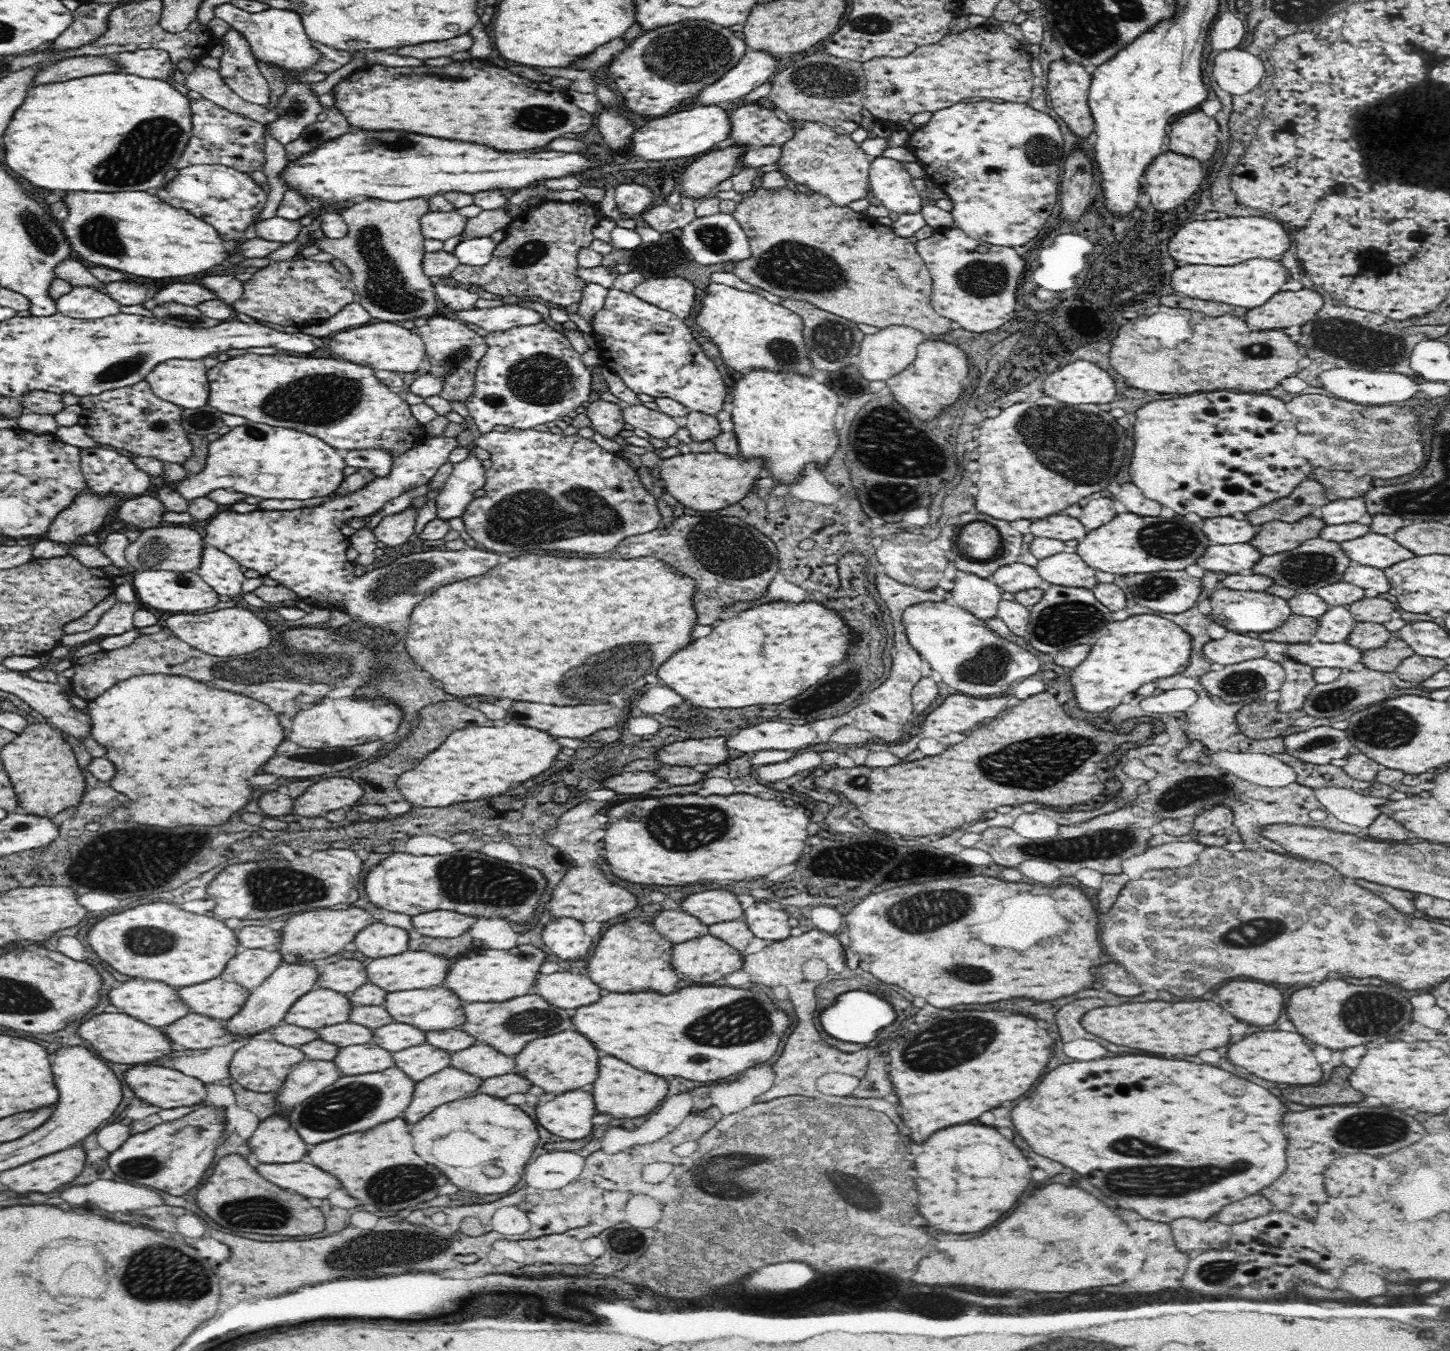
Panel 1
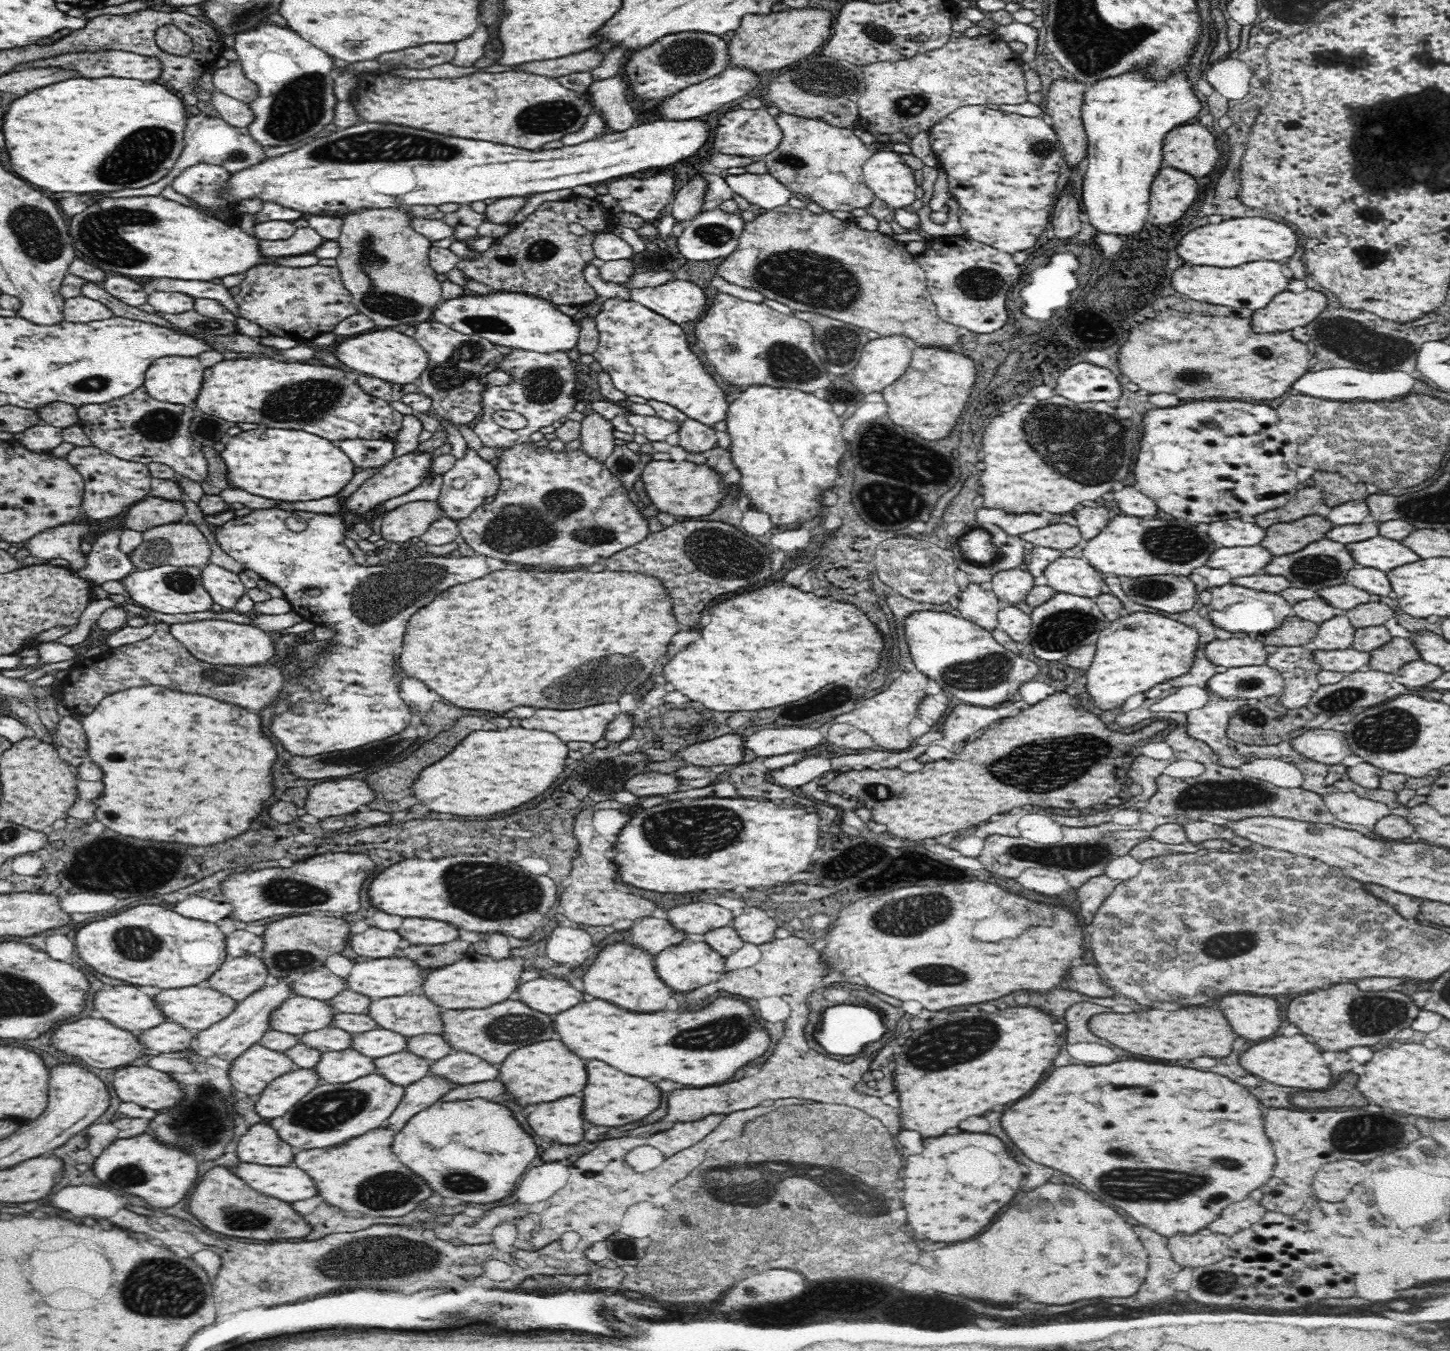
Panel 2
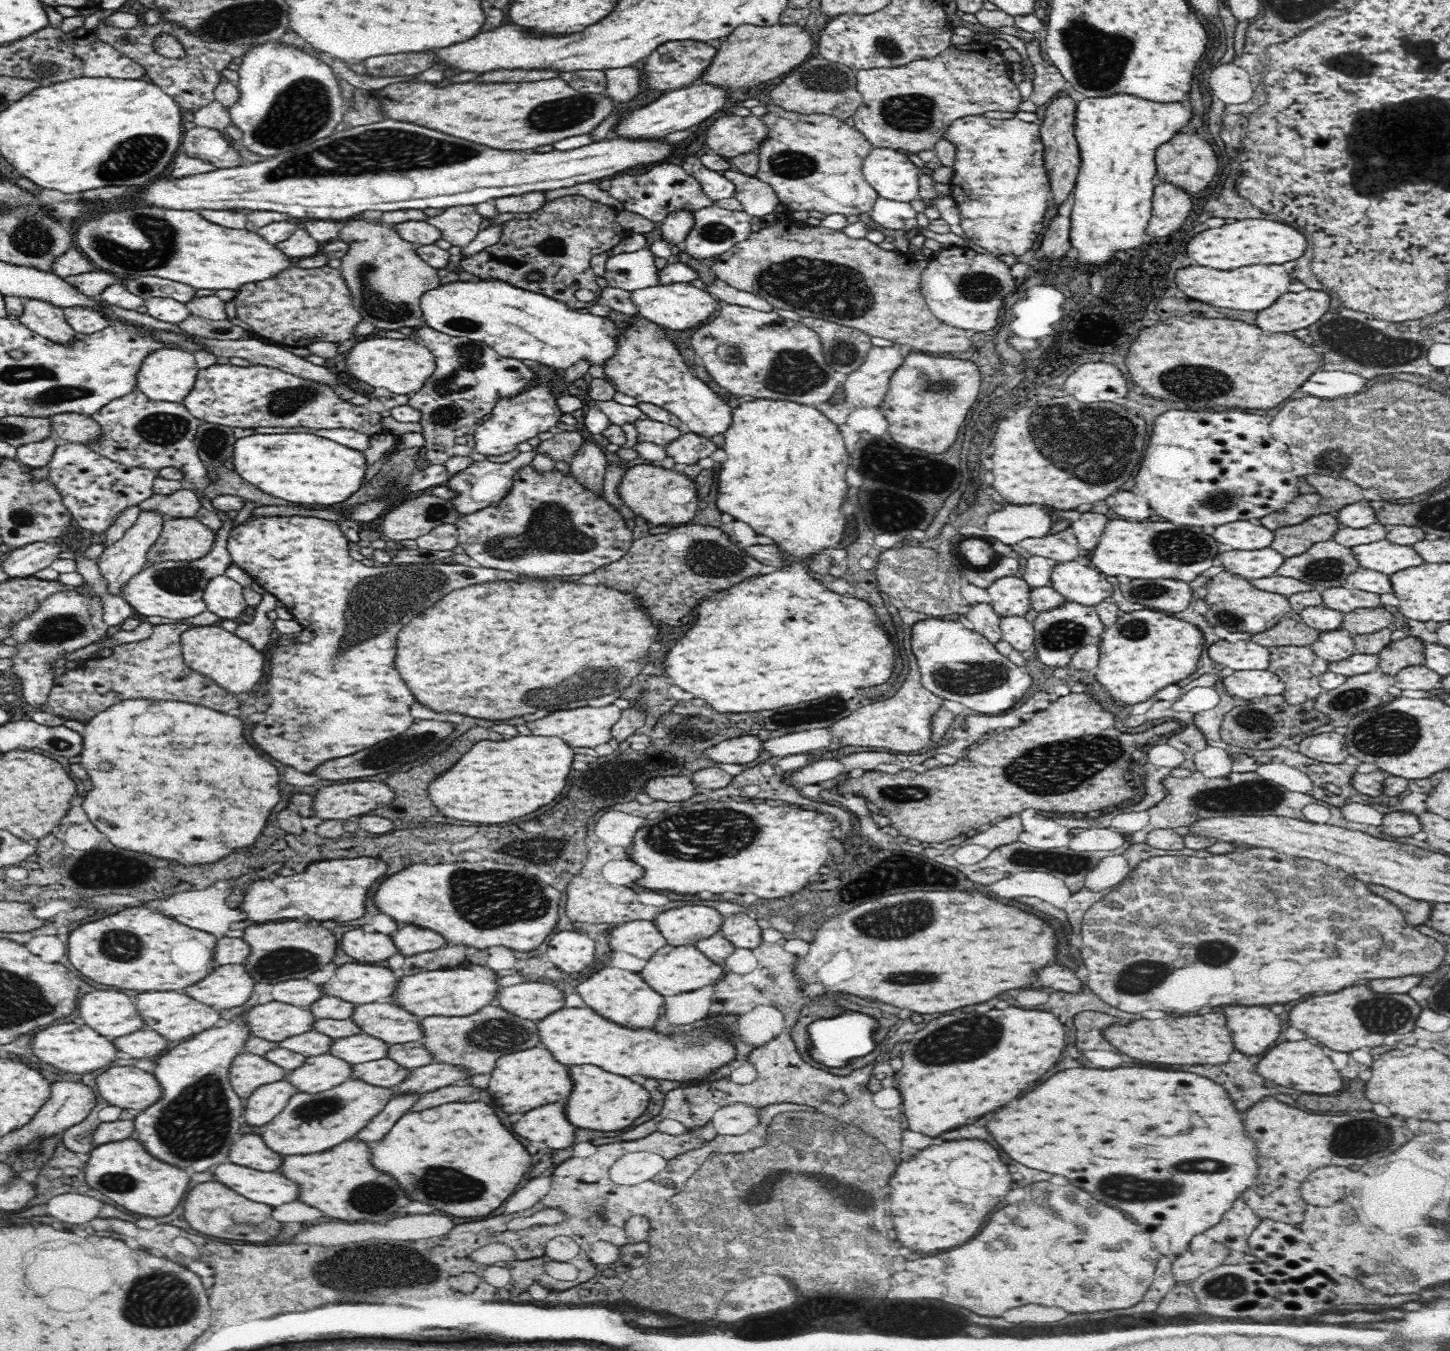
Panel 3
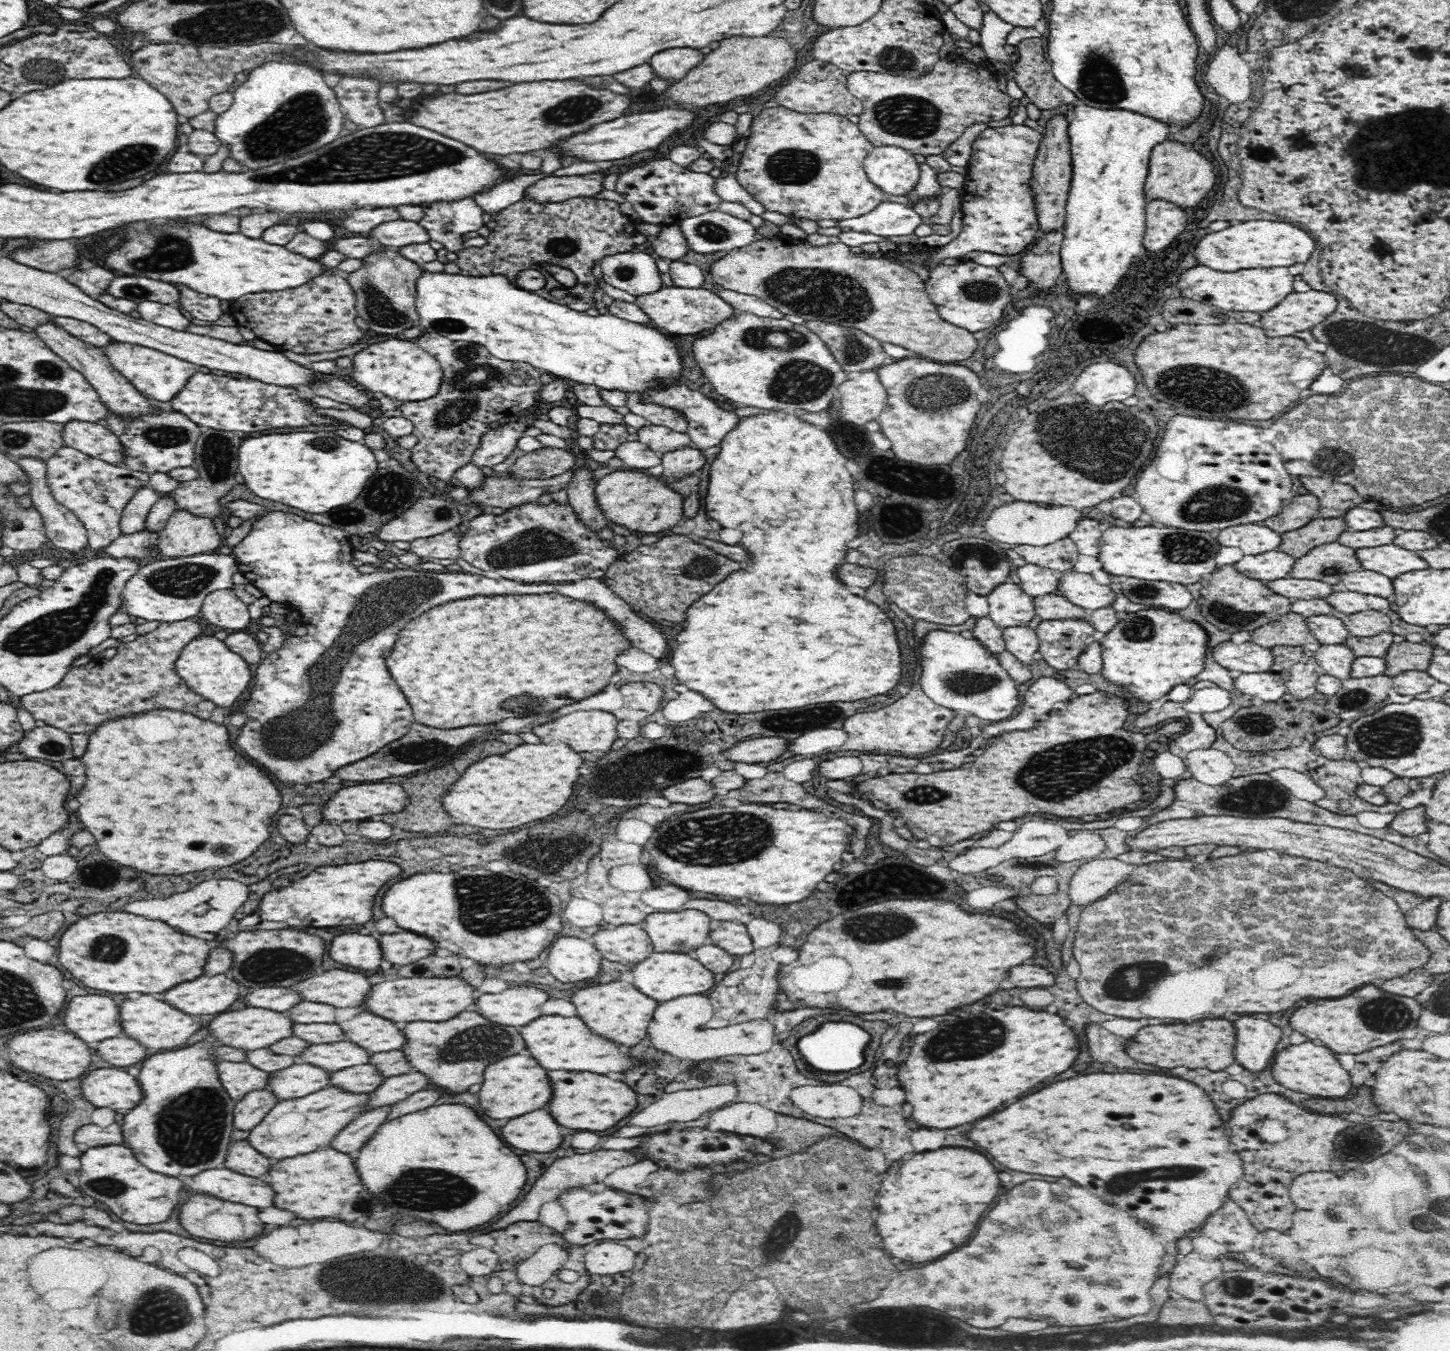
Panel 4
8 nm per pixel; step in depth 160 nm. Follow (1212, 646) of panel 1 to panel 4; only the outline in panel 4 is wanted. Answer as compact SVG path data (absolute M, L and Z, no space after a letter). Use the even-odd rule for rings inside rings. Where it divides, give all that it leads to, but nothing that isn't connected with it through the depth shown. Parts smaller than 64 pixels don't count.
M1226 641L1218 644L1214 650L1214 660L1224 668L1240 670L1242 673L1268 672L1273 665L1273 652L1255 642L1246 641L1236 644Z

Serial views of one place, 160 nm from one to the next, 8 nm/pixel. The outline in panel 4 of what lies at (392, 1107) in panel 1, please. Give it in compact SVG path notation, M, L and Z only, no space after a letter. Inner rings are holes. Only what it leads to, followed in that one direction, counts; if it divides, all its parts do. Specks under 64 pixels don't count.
M330 1086L302 1098L278 1101L274 1108L250 1129L247 1140L260 1152L264 1152L264 1156L278 1160L314 1152L322 1146L328 1146L342 1128L360 1113L366 1112L370 1106L370 1098L372 1093L356 1093L342 1090L339 1086Z

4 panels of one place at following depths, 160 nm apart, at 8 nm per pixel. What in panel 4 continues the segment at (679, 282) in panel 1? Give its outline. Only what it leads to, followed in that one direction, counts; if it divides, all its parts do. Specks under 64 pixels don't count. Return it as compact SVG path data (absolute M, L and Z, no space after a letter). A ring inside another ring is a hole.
M676 285L660 288L656 292L641 293L635 303L648 315L658 328L664 328L673 335L698 334L704 330L716 328L722 320L736 313L728 302L718 296L714 290L702 288L680 288Z

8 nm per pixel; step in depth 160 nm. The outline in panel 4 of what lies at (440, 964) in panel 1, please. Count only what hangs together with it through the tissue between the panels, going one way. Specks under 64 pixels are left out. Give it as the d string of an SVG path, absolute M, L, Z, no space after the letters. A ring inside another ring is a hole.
M338 968L301 981L294 987L302 1001L332 1004L335 1008L354 1008L366 1002L374 985L360 972Z

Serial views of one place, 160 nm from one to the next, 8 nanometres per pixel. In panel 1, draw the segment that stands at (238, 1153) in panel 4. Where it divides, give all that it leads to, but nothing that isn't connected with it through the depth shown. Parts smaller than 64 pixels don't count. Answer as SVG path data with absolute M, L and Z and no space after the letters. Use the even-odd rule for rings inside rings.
M276 1114L259 1122L254 1136L248 1140L248 1146L259 1163L286 1164L298 1162L306 1156L308 1146L288 1120L287 1115Z

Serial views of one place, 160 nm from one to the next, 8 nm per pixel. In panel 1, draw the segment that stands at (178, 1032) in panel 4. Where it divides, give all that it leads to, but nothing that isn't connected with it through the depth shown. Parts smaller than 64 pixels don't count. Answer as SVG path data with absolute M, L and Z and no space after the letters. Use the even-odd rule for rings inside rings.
M219 977L201 984L179 987L180 997L192 1009L192 1013L226 1022L242 1010L250 996L250 989L239 982Z

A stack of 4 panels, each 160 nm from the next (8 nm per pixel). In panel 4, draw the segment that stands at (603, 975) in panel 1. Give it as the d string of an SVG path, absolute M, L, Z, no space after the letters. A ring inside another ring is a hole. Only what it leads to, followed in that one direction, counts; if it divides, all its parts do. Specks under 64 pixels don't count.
M608 982L608 984L586 987L573 994L571 1002L576 1006L578 1016L588 1020L586 1023L590 1025L590 1029L604 1032L602 1036L612 1038L620 1044L628 1044L628 1048L636 1046L647 1036L648 1024L651 1023L659 1003L626 982Z

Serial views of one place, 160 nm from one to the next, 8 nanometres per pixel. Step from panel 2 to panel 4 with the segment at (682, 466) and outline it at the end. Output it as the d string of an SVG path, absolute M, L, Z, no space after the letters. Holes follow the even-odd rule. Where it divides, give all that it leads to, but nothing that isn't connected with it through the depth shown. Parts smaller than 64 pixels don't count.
M618 470L596 483L596 503L609 522L620 524L632 533L655 535L682 523L683 509L680 494L664 486L658 476L646 476L640 470Z

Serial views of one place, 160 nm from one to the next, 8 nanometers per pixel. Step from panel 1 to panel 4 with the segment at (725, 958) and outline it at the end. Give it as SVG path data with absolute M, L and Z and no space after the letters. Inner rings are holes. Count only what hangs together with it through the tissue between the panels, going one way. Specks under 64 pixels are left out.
M653 952L646 960L637 963L633 969L629 973L633 979L632 984L635 984L640 992L658 1002L666 1002L678 996L708 993L714 986L715 974L688 953Z

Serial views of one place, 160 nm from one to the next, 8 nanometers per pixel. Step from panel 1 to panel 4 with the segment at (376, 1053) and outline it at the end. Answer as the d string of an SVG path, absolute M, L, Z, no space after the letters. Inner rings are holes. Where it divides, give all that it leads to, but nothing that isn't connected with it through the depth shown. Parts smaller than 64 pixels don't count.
M310 1062L293 1065L270 1074L268 1090L279 1101L302 1098L331 1086L332 1072Z

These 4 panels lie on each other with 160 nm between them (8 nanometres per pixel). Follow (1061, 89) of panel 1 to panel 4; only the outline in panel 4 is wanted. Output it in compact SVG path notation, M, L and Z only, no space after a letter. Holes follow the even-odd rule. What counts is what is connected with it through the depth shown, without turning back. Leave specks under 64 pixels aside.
M1054 116L1046 123L1046 132L1042 132L1042 140L1033 166L1030 185L1034 193L1039 229L1046 233L1061 230L1065 226L1065 208L1073 173L1071 144L1066 132L1068 123L1064 116Z

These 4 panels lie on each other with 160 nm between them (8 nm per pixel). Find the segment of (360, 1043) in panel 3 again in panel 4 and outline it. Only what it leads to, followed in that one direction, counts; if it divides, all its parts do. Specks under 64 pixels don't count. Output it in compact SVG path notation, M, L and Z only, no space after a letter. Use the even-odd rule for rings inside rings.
M342 1040L332 1044L314 1044L301 1052L295 1062L310 1062L328 1069L332 1073L356 1065L366 1064L371 1053L355 1041Z

